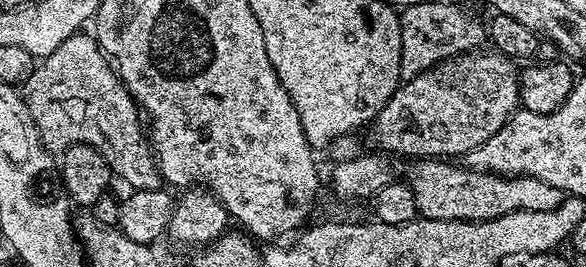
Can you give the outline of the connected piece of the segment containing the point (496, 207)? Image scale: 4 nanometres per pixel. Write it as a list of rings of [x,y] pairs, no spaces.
[[[432,158],[432,159],[416,159],[415,164],[411,168],[411,177],[409,177],[409,183],[411,189],[413,190],[413,198],[417,202],[417,210],[419,211],[419,216],[425,220],[495,220],[499,216],[504,216],[510,212],[521,212],[524,208],[533,208],[537,210],[553,210],[561,201],[565,199],[564,193],[560,192],[559,189],[549,186],[545,182],[541,182],[537,178],[532,176],[496,176],[494,172],[484,172],[482,170],[476,170],[474,168],[469,168],[466,166],[460,166],[458,168],[458,163],[448,162],[443,158]]]

